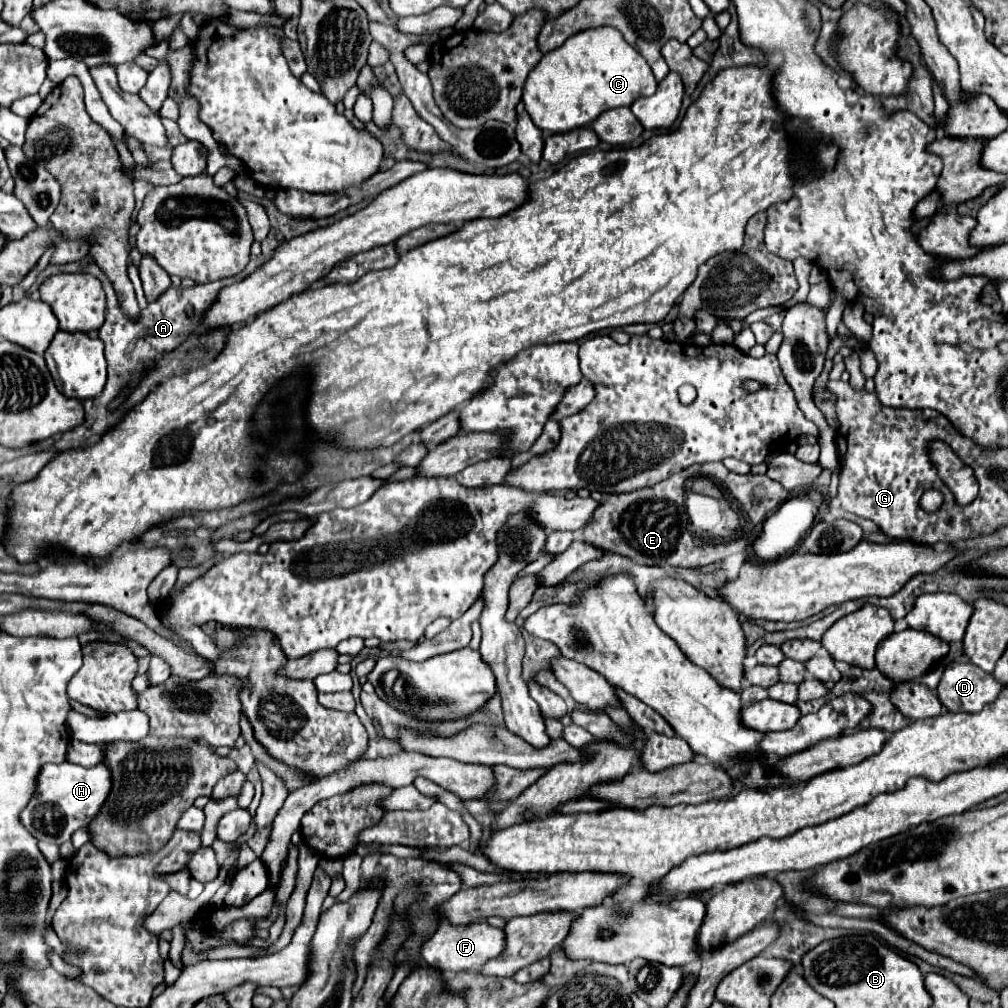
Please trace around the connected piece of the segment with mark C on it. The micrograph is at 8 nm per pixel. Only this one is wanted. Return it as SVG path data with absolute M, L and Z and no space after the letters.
M593 27L569 37L561 49L545 53L523 85L523 103L541 131L565 133L591 125L603 111L631 107L639 97L651 97L657 81L649 63L613 27Z

